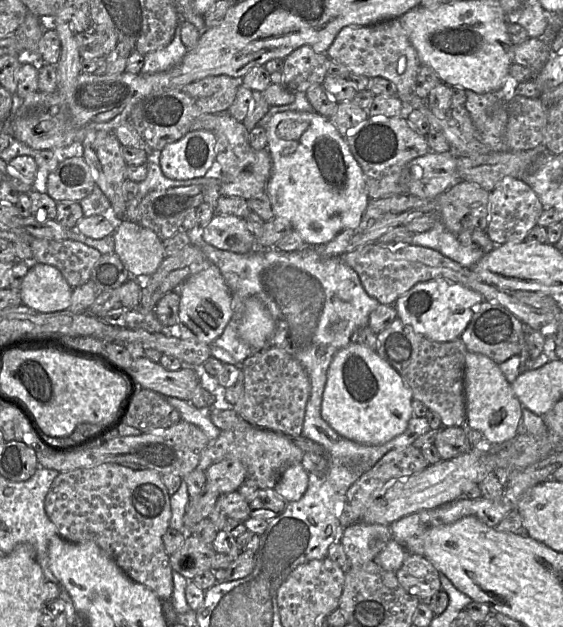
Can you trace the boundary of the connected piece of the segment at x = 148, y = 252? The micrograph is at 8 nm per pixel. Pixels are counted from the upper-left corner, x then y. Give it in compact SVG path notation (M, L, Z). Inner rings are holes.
M122 220L114 232L114 242L114 253L137 282L154 274L166 258L163 241L136 222Z

